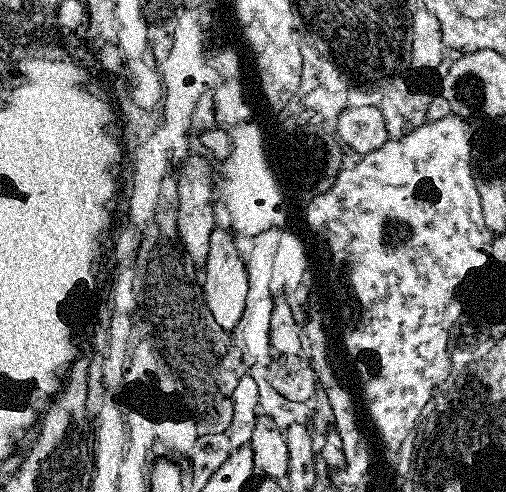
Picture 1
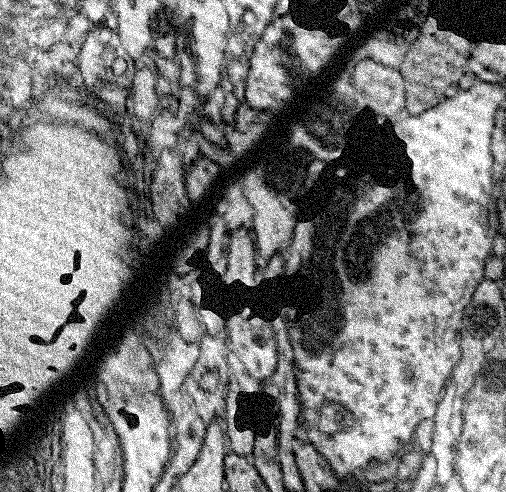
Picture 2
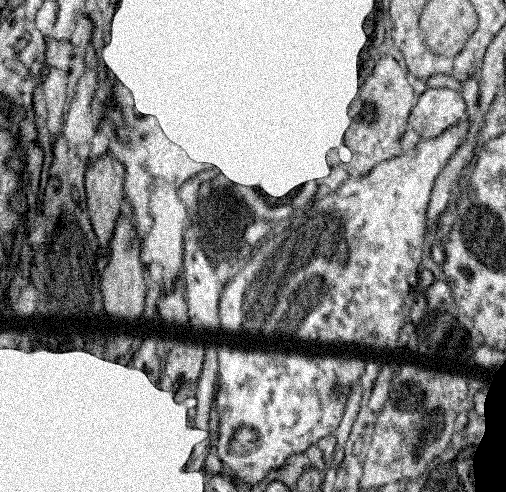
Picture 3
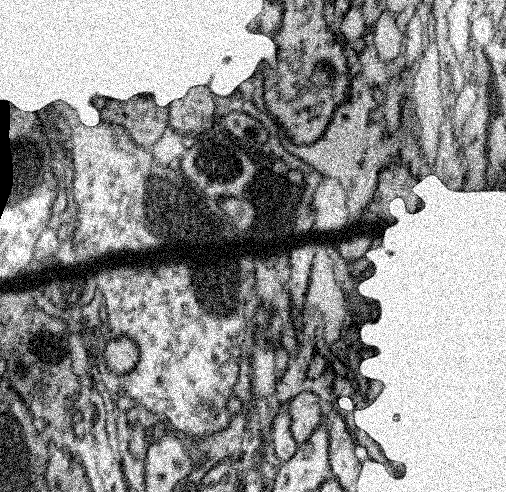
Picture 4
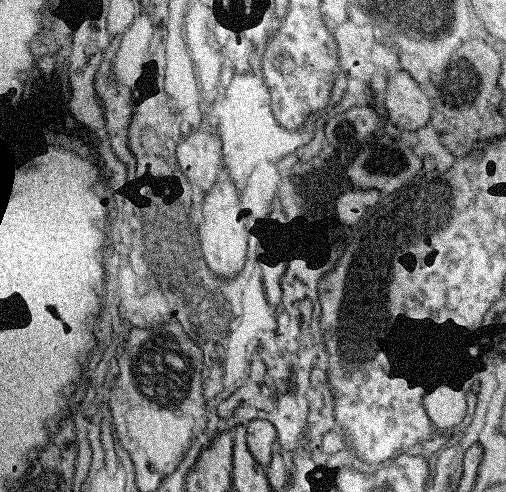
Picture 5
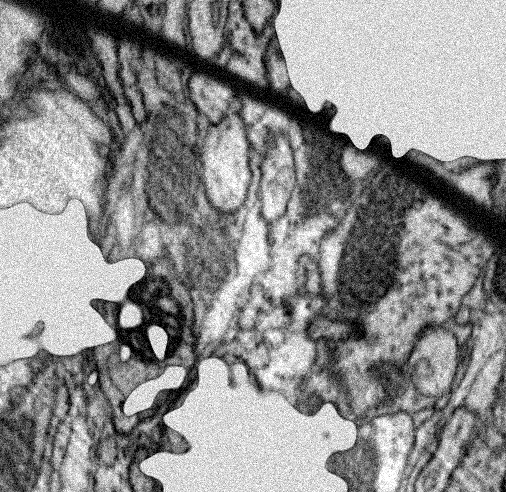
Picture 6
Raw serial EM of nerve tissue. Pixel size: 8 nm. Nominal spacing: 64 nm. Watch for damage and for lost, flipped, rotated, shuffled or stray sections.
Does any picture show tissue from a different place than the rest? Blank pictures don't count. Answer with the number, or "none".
none

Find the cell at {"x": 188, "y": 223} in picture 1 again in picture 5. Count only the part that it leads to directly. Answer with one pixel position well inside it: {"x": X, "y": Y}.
{"x": 200, "y": 155}

